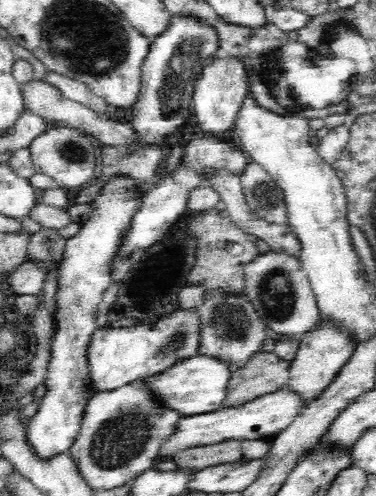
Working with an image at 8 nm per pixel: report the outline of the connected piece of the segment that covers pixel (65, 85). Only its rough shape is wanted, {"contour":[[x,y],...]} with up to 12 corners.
{"contour":[[47,68],[40,77],[66,97],[92,110],[107,104],[88,85]]}

